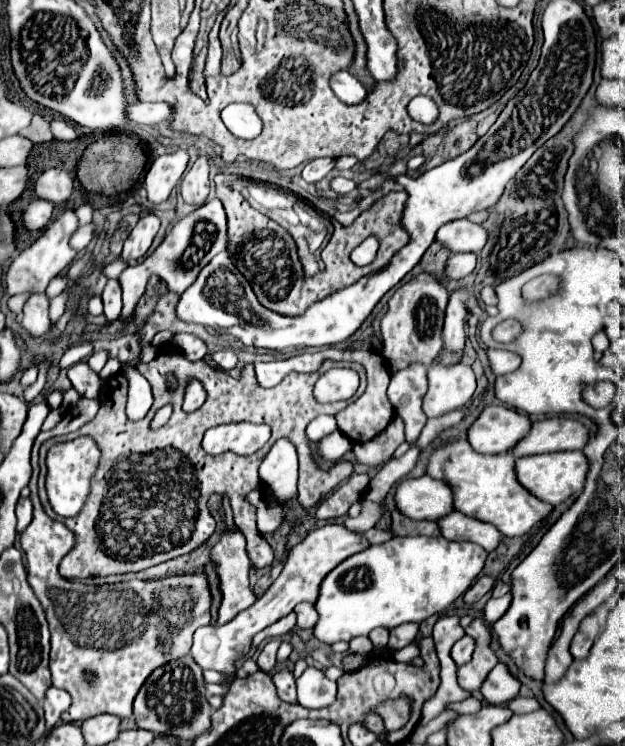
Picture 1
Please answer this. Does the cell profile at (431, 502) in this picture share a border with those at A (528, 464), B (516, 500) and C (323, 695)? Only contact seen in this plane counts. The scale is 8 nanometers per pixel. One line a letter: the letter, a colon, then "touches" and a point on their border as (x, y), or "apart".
A: apart
B: touches (448, 485)
C: apart

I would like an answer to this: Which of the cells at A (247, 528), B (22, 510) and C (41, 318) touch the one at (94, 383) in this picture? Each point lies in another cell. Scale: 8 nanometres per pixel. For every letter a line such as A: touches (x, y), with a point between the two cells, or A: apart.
A: touches (100, 389)
B: apart
C: apart

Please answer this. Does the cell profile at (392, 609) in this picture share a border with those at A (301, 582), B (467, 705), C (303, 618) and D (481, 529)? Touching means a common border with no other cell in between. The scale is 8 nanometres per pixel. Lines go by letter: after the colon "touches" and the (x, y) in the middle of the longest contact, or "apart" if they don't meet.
A: touches (334, 568)
B: apart
C: touches (317, 615)
D: touches (465, 541)

